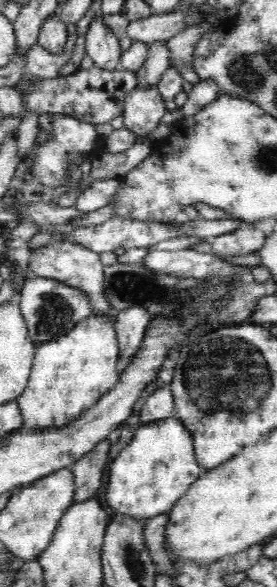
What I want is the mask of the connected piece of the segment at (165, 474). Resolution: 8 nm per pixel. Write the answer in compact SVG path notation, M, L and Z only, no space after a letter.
M173 414L166 419L143 423L129 445L120 450L108 467L108 507L132 519L147 520L168 513L174 504L202 476L194 451L192 434Z

